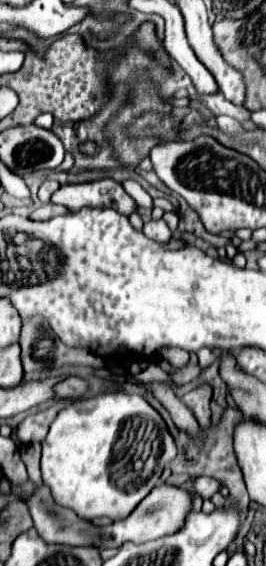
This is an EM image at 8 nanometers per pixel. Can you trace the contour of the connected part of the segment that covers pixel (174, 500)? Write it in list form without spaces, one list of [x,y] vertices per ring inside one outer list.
[[[159,484],[151,490],[149,496],[145,496],[141,500],[141,504],[125,520],[117,520],[115,524],[107,524],[107,526],[93,526],[91,522],[75,516],[73,510],[57,506],[53,502],[47,486],[41,486],[37,492],[33,492],[27,498],[27,504],[29,504],[31,516],[35,522],[35,530],[39,532],[39,536],[45,542],[67,544],[67,546],[97,546],[99,550],[103,550],[103,548],[119,548],[129,540],[135,544],[141,544],[141,542],[157,540],[161,536],[175,534],[177,530],[181,530],[185,526],[185,516],[193,508],[193,494],[179,486]]]

